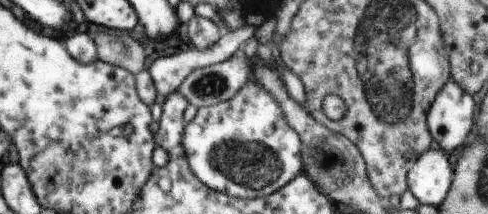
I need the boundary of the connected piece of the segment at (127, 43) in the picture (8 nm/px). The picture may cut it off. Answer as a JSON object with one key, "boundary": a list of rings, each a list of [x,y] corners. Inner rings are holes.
{"boundary":[[[96,33],[92,37],[97,46],[97,58],[102,62],[123,68],[134,75],[145,69],[145,49],[128,33]]]}

